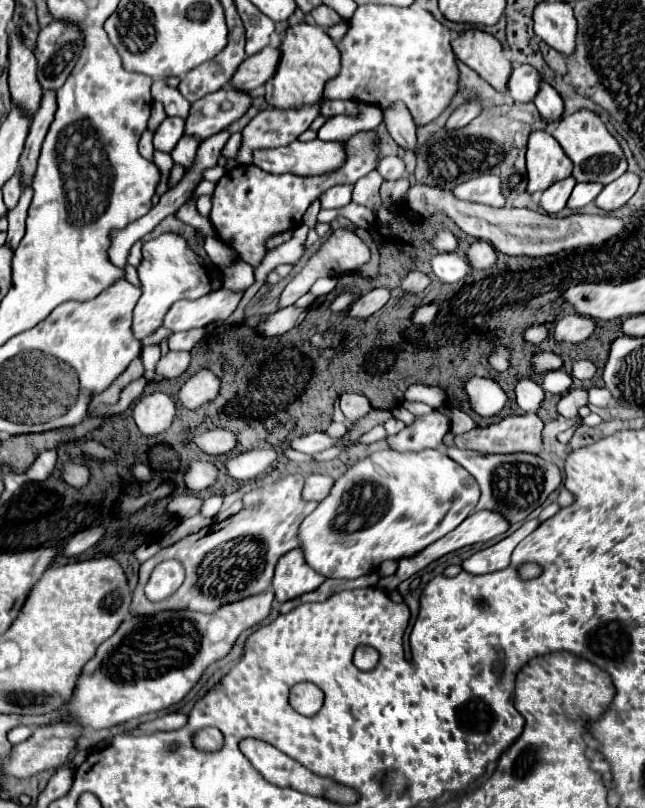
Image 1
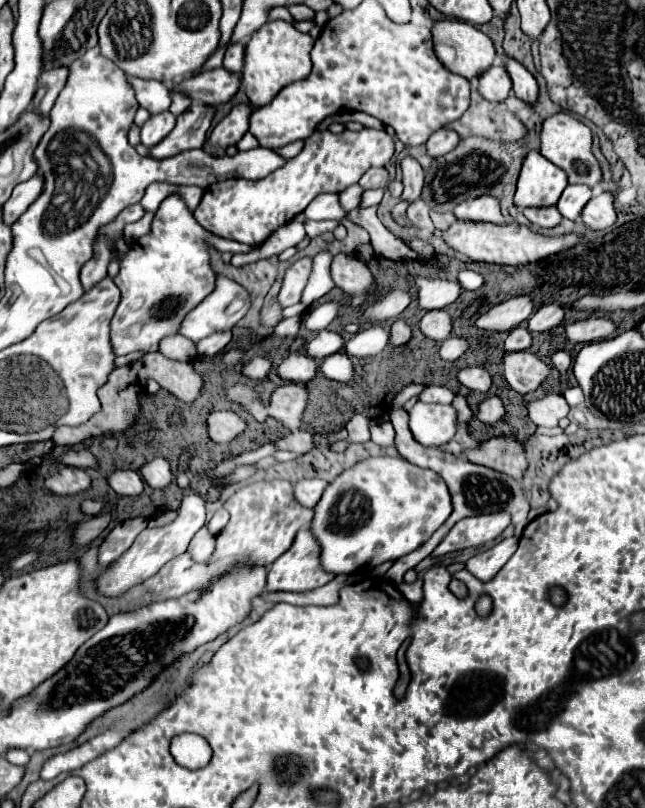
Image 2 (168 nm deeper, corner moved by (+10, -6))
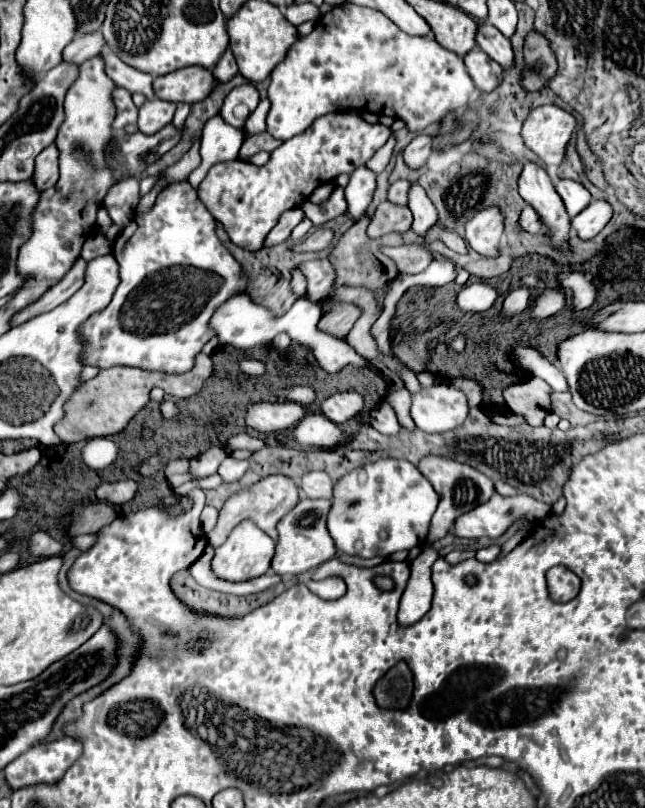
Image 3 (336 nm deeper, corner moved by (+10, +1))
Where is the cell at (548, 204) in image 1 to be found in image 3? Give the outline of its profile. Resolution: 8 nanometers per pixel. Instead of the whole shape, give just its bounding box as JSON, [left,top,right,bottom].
[519,205,543,233]

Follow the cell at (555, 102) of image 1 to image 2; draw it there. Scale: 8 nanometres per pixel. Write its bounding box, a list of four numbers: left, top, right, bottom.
[507,60,539,104]

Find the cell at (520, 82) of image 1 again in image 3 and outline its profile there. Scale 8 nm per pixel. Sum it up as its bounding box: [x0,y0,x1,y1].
[463,49,503,91]

